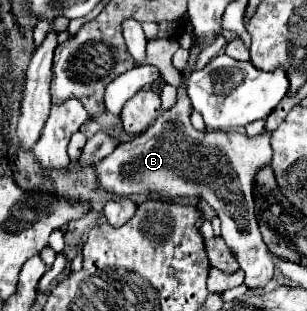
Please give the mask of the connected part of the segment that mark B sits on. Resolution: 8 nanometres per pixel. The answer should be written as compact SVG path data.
M181 85L177 103L169 111L163 111L145 133L119 145L97 163L99 183L115 195L159 191L167 197L199 197L207 201L221 219L221 237L235 251L245 273L245 285L249 289L265 287L273 277L275 263L255 221L253 185L257 171L271 163L271 133L247 137L237 131L197 131L189 121L191 109Z

